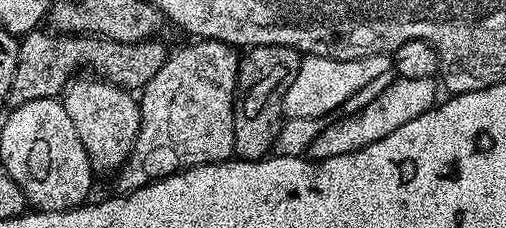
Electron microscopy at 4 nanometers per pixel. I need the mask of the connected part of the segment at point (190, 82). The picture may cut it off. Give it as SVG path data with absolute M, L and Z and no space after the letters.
M209 38L191 44L173 54L171 51L139 95L140 131L132 155L115 171L117 191L139 190L142 184L157 178L233 157L241 55L224 42Z

